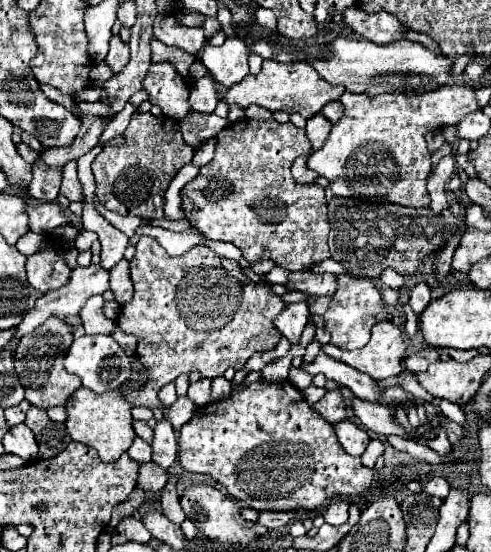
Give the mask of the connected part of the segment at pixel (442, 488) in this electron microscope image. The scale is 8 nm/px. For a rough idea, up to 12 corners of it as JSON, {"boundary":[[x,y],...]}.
{"boundary":[[433,477],[423,489],[445,499],[451,487],[445,477]]}

